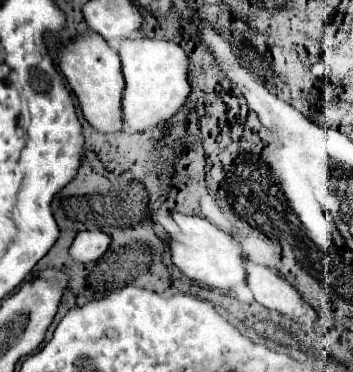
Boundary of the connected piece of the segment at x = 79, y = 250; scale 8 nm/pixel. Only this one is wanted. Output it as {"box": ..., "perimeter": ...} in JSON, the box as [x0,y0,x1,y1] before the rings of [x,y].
{"box":[69,230,109,264],"perimeter":[[[99,230],[77,232],[77,236],[73,238],[73,242],[69,246],[69,256],[81,264],[95,262],[105,254],[107,246],[109,246],[109,236],[99,232]]]}

